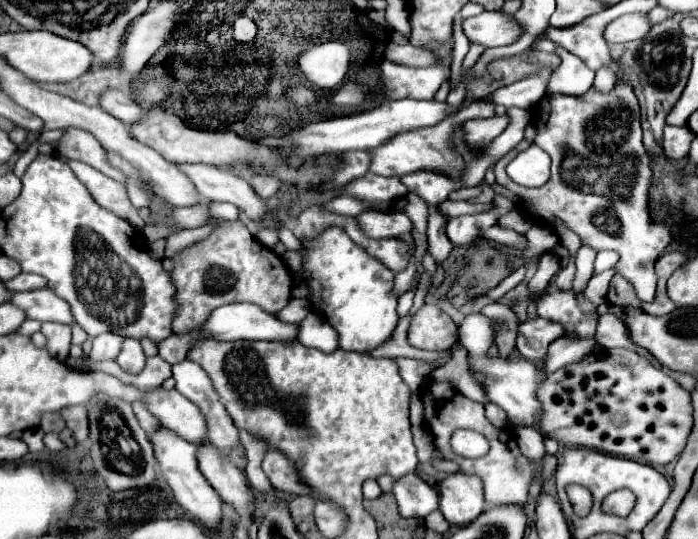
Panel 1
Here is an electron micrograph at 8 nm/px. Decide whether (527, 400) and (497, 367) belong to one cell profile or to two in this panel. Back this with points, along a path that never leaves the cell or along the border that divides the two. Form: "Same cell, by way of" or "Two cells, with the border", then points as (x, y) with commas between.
Same cell, by way of (511, 379)

